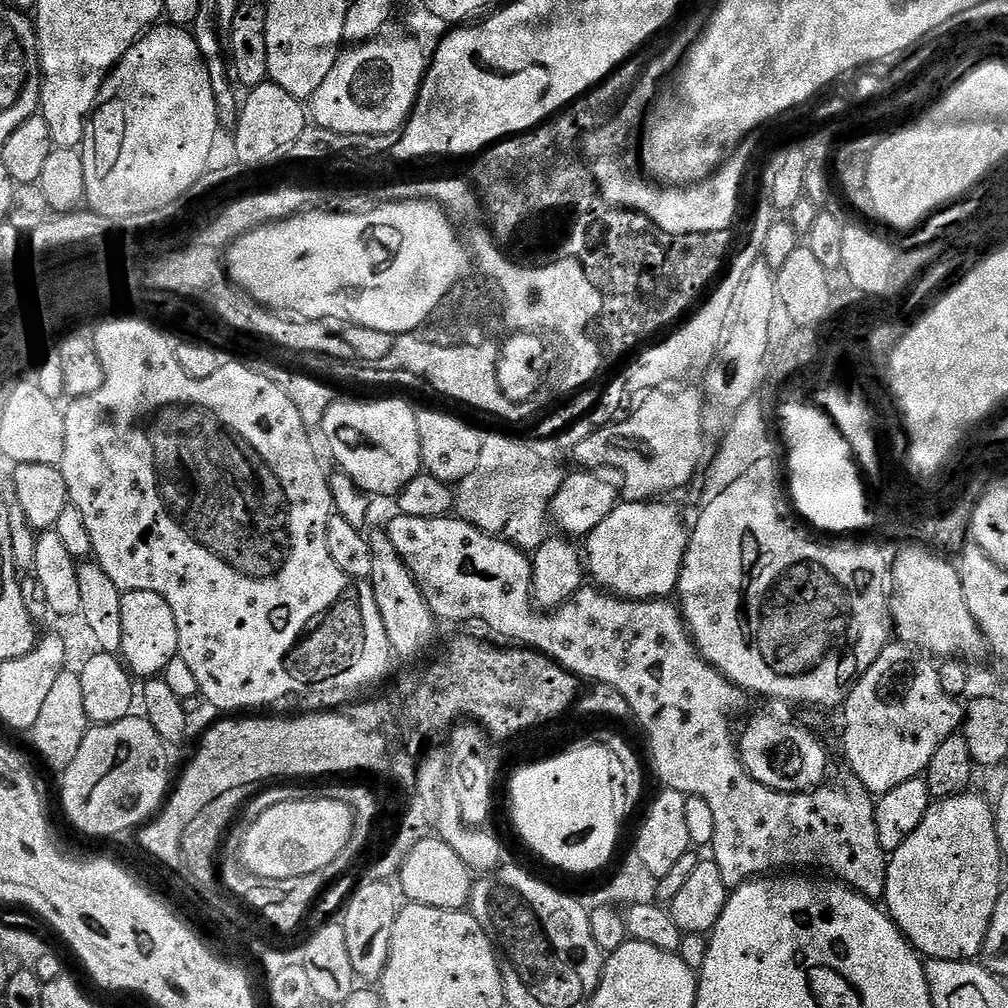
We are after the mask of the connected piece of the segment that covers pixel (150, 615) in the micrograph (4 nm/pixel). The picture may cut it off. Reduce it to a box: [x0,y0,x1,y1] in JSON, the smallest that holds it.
[119,590,178,678]

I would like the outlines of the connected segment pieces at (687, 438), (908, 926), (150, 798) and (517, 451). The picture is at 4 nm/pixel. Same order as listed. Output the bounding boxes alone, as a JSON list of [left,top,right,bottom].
[[570,390,702,502],[883,790,1002,961],[60,714,170,836],[454,440,566,554]]

